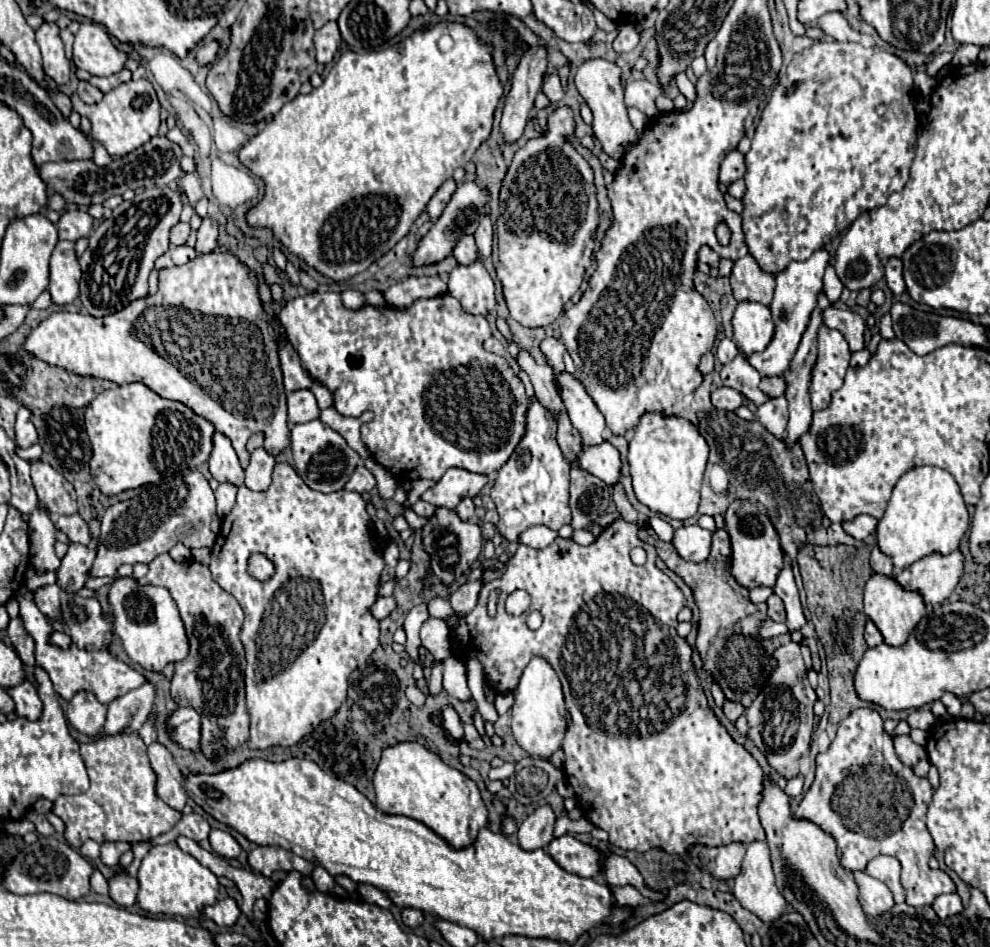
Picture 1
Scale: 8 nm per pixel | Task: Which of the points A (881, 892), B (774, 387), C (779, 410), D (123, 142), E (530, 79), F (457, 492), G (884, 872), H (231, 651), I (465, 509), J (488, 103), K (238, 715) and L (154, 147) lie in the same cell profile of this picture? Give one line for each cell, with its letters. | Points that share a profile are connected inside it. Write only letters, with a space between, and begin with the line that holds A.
A
B
C
D
E
F
G
H K
I
J
L

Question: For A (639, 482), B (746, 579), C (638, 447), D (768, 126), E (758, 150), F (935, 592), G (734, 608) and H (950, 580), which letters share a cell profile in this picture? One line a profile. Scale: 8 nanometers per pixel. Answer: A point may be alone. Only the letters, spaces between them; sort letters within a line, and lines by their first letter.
A C
B
D E
F H
G

